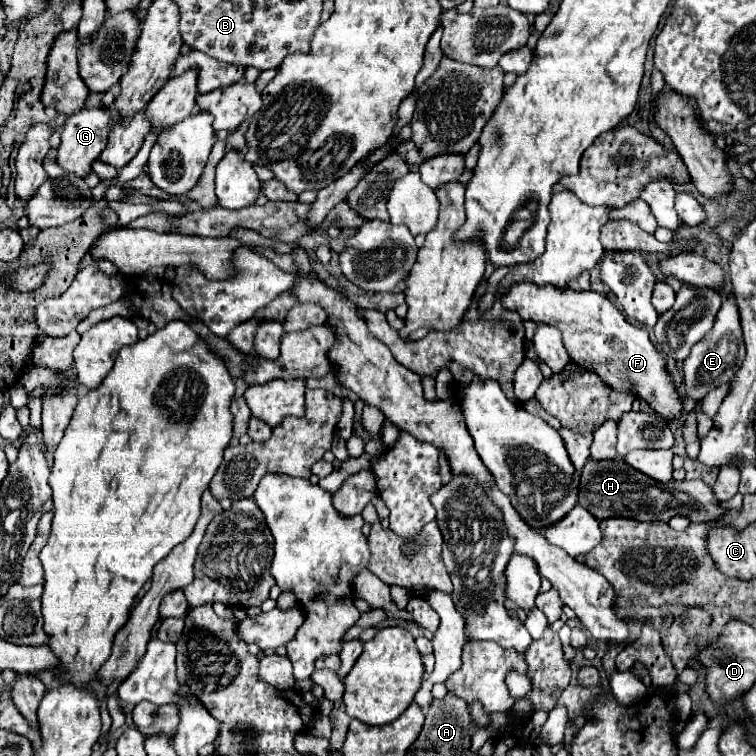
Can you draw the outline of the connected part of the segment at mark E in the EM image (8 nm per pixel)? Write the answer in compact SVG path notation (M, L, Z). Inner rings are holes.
M726 300L716 314L714 328L700 340L700 344L692 346L690 356L684 360L684 390L686 398L698 402L702 400L712 388L728 384L730 378L736 374L736 368L744 362L744 340L742 340L742 328L740 328L740 318L738 318L738 308L732 300Z

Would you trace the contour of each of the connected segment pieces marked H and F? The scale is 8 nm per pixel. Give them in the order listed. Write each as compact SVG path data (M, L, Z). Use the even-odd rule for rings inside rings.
M624 458L588 460L580 476L578 504L592 512L592 516L596 516L598 520L626 516L636 520L668 522L678 514L688 514L692 516L692 522L704 522L716 520L720 514L724 514L724 510L718 506L718 500L712 496L710 486L706 486L702 480L670 480L666 484L660 484L650 476L636 472L634 468L630 468L630 464L624 464Z
M512 284L504 294L504 308L518 312L524 320L546 322L562 330L564 346L568 356L576 360L580 366L594 370L606 384L620 392L634 392L638 398L644 398L650 408L662 414L664 420L672 420L680 416L682 404L680 396L672 386L672 376L666 372L664 358L652 346L648 332L644 328L632 326L624 314L602 294L598 292L578 292L572 288L552 288L552 284L540 288L538 284Z

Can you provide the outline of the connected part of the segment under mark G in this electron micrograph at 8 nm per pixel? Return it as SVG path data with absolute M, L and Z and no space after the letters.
M82 108L76 116L66 118L56 158L60 168L80 178L92 172L92 162L106 148L108 126L110 116L102 108Z

